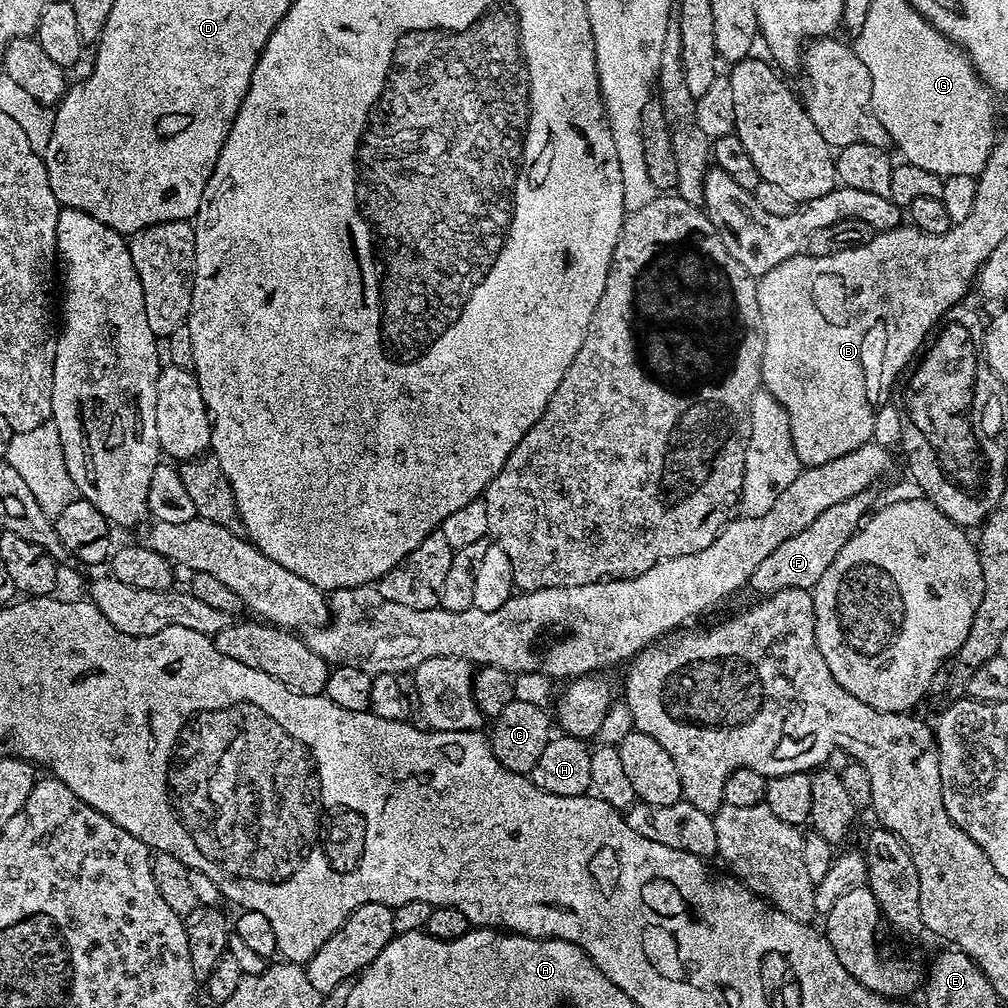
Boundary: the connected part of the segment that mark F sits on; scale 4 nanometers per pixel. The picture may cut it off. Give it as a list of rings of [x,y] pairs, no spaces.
[[[871,491],[854,494],[854,498],[846,498],[846,502],[830,506],[830,510],[822,510],[822,514],[818,514],[818,518],[814,518],[814,522],[806,526],[806,530],[798,530],[794,538],[786,538],[782,546],[774,549],[774,554],[768,555],[758,565],[758,570],[754,570],[752,575],[750,588],[760,592],[756,594],[761,597],[771,596],[773,592],[787,588],[815,588],[818,578],[826,574],[830,562],[838,558],[838,550],[842,550],[842,546],[850,542],[856,529],[863,525],[866,517],[873,511],[872,495]]]

